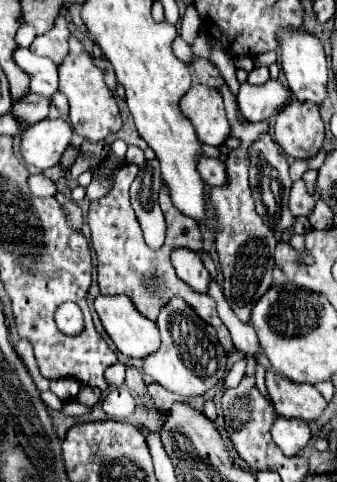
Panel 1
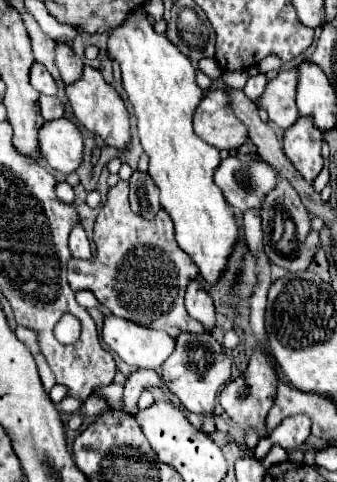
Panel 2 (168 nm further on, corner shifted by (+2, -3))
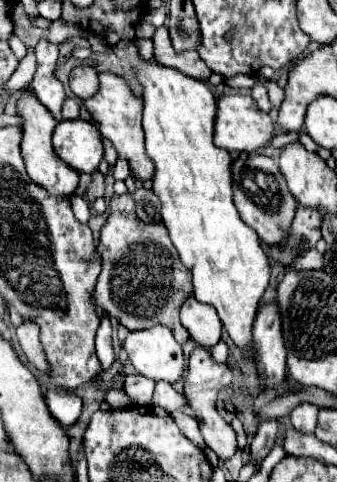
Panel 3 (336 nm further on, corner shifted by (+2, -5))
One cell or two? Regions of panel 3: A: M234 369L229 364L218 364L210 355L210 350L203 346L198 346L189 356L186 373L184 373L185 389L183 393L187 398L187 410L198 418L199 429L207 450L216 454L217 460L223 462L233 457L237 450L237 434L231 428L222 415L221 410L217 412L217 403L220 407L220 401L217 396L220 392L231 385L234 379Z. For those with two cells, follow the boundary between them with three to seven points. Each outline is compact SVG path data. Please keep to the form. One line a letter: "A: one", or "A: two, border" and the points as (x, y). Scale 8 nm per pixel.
A: one

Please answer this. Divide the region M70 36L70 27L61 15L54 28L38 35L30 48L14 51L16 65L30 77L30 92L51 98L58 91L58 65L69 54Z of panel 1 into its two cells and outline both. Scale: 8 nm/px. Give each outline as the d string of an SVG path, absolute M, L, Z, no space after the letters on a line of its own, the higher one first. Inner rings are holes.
M59 16L50 32L38 35L31 44L31 52L48 57L55 65L61 65L69 54L69 38L71 36L65 16Z
M20 47L14 51L14 60L30 77L30 92L51 98L58 91L58 66L48 57L35 55L31 48Z

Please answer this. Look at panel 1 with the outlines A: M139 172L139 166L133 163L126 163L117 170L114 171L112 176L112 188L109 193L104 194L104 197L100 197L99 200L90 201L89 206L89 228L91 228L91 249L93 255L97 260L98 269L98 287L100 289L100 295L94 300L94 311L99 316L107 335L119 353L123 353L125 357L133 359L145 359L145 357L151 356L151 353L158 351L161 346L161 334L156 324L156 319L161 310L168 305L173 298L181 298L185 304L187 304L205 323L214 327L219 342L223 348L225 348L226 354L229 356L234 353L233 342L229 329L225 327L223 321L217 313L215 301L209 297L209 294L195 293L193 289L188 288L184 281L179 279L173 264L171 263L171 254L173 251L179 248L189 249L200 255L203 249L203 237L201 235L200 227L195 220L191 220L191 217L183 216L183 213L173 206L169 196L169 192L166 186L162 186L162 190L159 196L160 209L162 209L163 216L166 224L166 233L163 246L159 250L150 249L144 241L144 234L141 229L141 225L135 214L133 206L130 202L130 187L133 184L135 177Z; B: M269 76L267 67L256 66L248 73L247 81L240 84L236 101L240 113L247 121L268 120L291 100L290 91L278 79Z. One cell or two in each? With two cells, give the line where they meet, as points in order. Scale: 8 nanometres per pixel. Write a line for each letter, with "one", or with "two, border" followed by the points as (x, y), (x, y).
A: two, border (100, 294), (124, 295), (144, 316), (155, 322)
B: two, border (269, 77), (264, 83), (258, 85), (246, 82)

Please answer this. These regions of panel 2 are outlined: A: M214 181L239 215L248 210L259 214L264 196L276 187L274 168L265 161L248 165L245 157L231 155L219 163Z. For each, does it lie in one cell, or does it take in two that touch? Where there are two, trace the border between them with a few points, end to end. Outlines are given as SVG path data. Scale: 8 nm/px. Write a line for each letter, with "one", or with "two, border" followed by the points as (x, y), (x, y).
A: one

